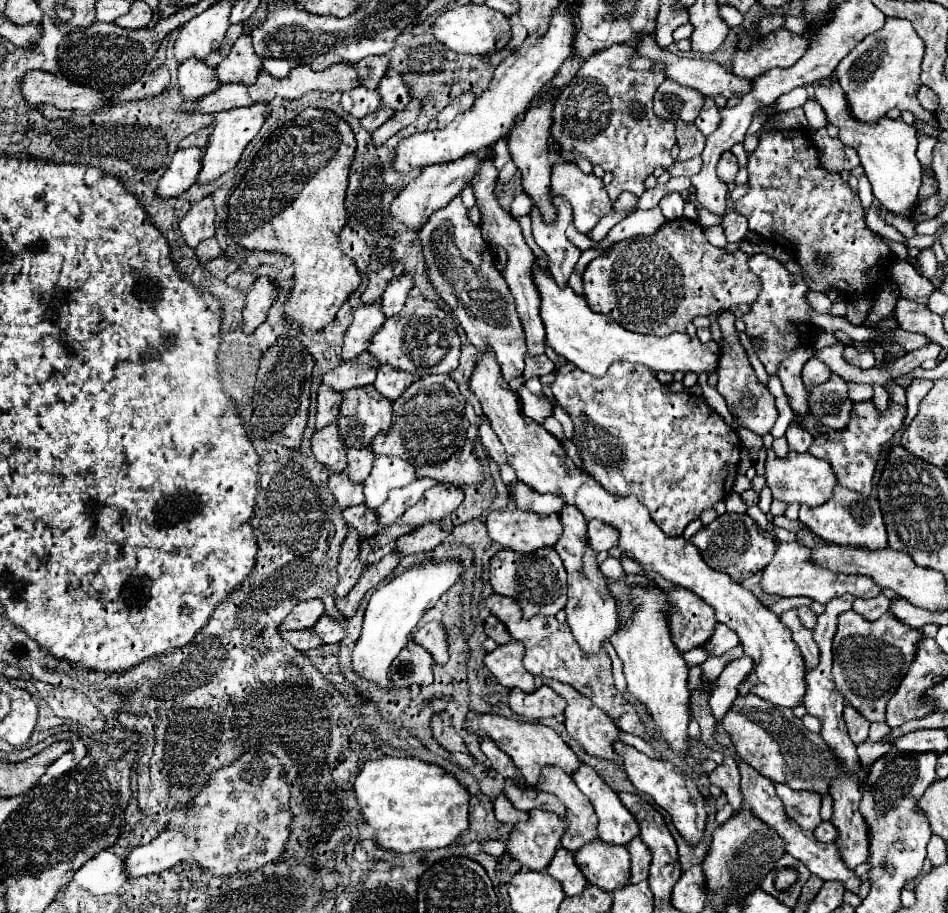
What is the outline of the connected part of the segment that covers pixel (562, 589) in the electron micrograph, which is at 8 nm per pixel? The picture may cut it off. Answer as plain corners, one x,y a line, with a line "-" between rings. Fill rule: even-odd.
541,548
529,554
521,554
515,550
499,550
491,558
489,578
497,594
509,596
519,602
525,618
537,614
555,616
567,604
567,572
555,548

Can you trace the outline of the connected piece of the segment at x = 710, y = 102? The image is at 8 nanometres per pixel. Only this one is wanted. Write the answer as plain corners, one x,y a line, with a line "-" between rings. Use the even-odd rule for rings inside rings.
707,96
707,98
705,98
705,104
703,104
703,108
701,108
701,112
699,112
697,120
695,120
695,126
697,126
705,136
709,136
711,132
717,130
719,120
721,120
721,116
719,116
717,104
715,104
713,98

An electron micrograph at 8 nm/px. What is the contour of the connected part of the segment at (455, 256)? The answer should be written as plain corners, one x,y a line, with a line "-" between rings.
470,184
466,185
461,196
463,202
461,198
451,200
445,208
433,212
419,230
427,280
445,300
445,304
451,306
469,342
477,348
493,348
505,380
511,380
525,368
525,334
515,312
513,294
505,278
493,266
491,246
481,238
479,226
467,218
467,209
476,204

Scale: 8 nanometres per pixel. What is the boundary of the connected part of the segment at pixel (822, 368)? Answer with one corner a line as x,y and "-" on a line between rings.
811,358
811,360
803,366
803,372
801,372
801,378
803,378
803,384
805,384
807,394
809,394
815,386
823,384
825,380
829,380
829,376
831,376
829,366
823,364
823,362
817,360
817,358

